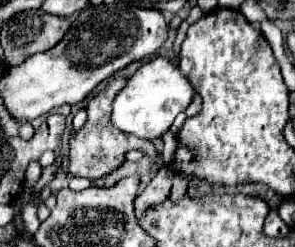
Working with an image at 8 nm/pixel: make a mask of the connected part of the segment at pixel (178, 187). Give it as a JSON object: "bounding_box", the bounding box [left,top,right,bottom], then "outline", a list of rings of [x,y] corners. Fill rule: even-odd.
{"bounding_box":[169,174,189,203],"outline":[[[182,174],[176,175],[176,177],[173,179],[173,185],[171,188],[171,193],[169,195],[170,200],[173,203],[178,203],[178,201],[180,201],[180,199],[183,197],[184,193],[188,188],[189,182],[189,177],[184,176]]]}

